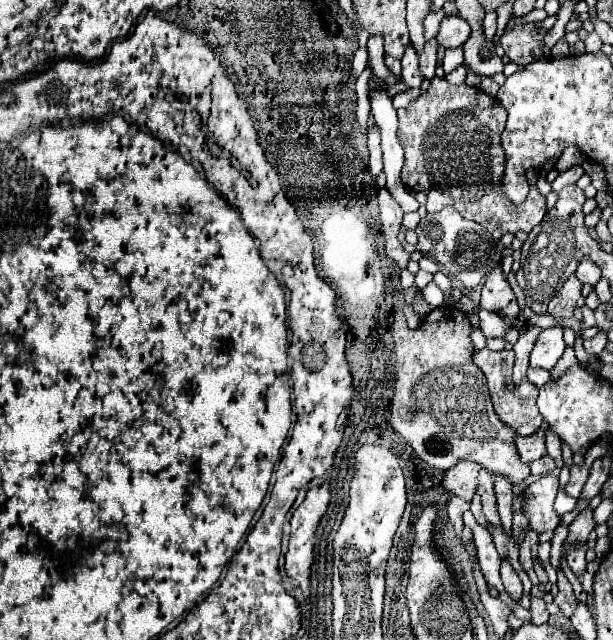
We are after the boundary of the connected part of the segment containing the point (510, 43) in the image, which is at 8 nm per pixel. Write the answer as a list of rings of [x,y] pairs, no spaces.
[[[537,22],[515,24],[507,26],[507,30],[501,34],[501,46],[511,62],[527,66],[543,56],[543,36],[545,34],[537,32]]]

